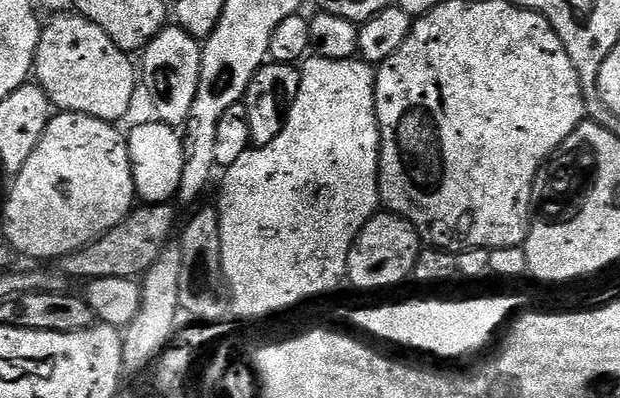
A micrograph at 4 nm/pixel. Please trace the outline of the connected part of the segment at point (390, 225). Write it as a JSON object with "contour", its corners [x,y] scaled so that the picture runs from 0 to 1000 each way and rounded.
{"contour":[[[610,533],[569,606],[556,676],[561,716],[576,729],[621,729],[645,709],[658,711],[681,626],[682,601],[656,550],[642,538]]]}

